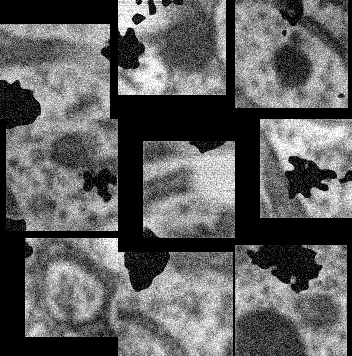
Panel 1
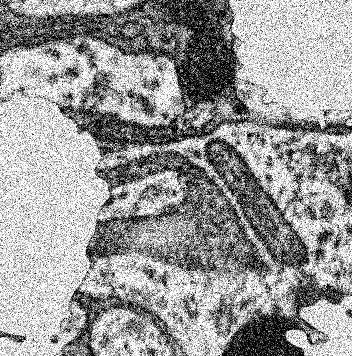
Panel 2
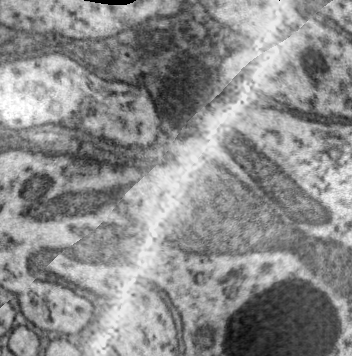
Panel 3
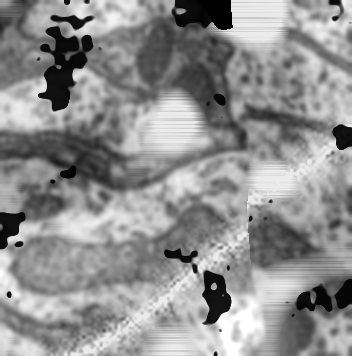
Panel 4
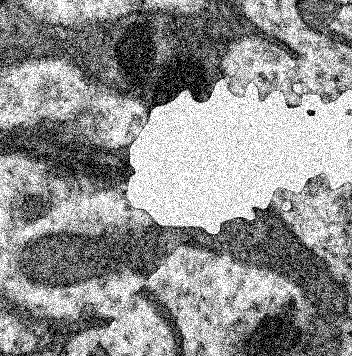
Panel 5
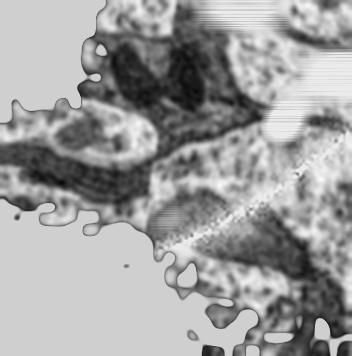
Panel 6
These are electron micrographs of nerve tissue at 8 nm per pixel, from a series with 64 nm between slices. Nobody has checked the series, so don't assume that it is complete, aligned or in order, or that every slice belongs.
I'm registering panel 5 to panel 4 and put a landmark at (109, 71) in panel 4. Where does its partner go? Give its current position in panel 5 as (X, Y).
(86, 63)

